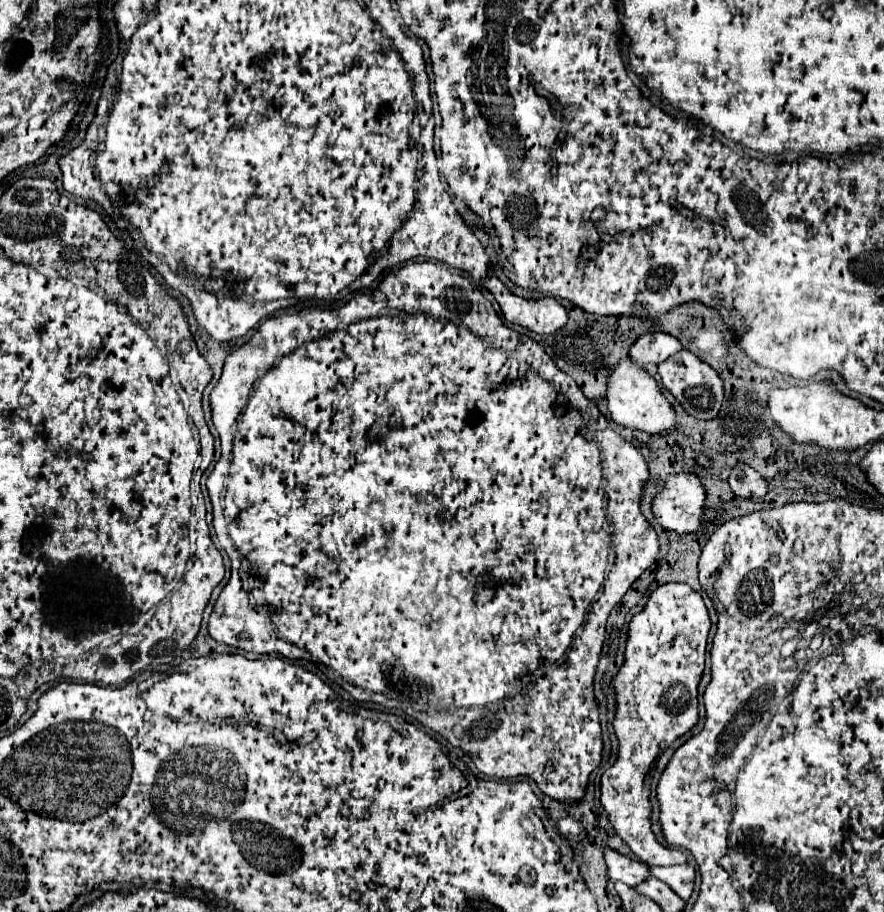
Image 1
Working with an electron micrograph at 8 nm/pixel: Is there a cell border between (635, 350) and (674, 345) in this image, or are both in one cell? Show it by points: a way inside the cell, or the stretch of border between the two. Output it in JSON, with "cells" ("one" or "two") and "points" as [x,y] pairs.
{"cells":"one","points":[[641,352]]}

